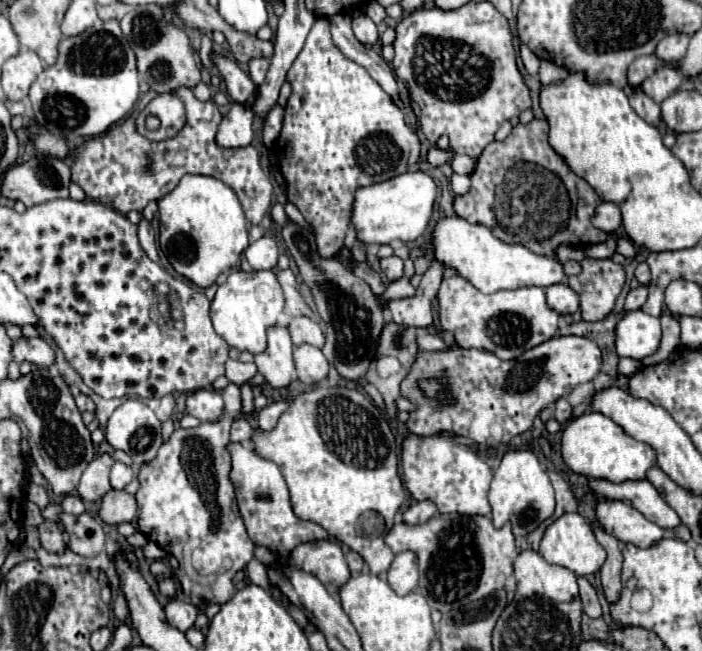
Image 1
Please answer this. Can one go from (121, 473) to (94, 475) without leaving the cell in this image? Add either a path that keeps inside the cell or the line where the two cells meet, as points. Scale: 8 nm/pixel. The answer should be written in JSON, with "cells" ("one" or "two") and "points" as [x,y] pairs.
{"cells":"two","points":[[112,489],[110,483],[110,473],[114,461]]}

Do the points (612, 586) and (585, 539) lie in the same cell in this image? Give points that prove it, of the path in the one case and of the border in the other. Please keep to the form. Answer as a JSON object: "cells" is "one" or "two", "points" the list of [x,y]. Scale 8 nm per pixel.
{"cells":"two","points":[[594,528],[597,542],[605,548],[607,553],[605,563],[601,566],[600,572],[596,577]]}

